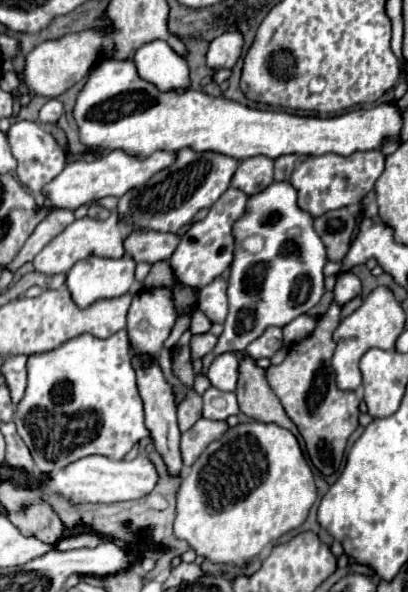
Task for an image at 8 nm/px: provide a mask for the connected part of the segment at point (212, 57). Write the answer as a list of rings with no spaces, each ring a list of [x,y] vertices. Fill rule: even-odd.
[[[225,31],[211,41],[207,51],[207,67],[211,69],[231,69],[243,51],[241,31]]]

